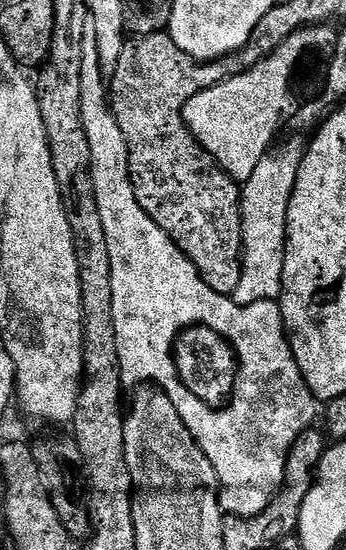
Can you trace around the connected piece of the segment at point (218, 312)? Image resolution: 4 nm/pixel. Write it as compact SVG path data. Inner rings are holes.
M92 23L84 26L84 62L80 66L80 114L84 118L84 134L88 134L88 142L90 143L92 190L96 194L96 206L100 209L100 222L104 222L104 238L108 238L108 258L112 262L112 322L116 322L116 354L120 354L122 383L130 390L143 384L151 383L168 394L168 398L172 400L172 406L176 406L176 411L180 414L180 418L184 418L184 426L188 426L192 438L196 438L200 450L204 450L208 462L212 462L212 466L218 475L219 485L225 489L220 496L223 513L231 516L255 516L256 514L260 514L274 501L274 497L282 489L282 483L286 480L286 467L288 466L288 456L292 450L292 446L300 438L300 434L304 434L309 428L315 427L317 420L314 419L317 416L319 419L320 416L319 401L308 386L308 382L304 382L304 374L292 354L290 338L286 335L286 327L284 326L284 318L282 317L281 303L278 300L265 300L264 302L256 302L252 306L240 306L231 297L216 294L216 290L212 290L208 286L208 282L202 280L202 276L196 270L194 263L178 249L176 242L172 242L172 238L167 232L160 230L160 226L156 226L156 222L146 213L144 206L140 206L140 202L136 198L134 184L130 181L130 151L126 145L124 134L118 125L118 120L114 116L112 100L108 95L108 78L103 74L102 67L100 66L100 58L96 54L96 26ZM199 326L211 328L214 332L218 332L234 348L238 359L238 376L235 378L233 395L229 400L220 404L209 403L209 401L198 398L190 392L180 390L177 366L174 358L175 340L186 329L197 328Z

